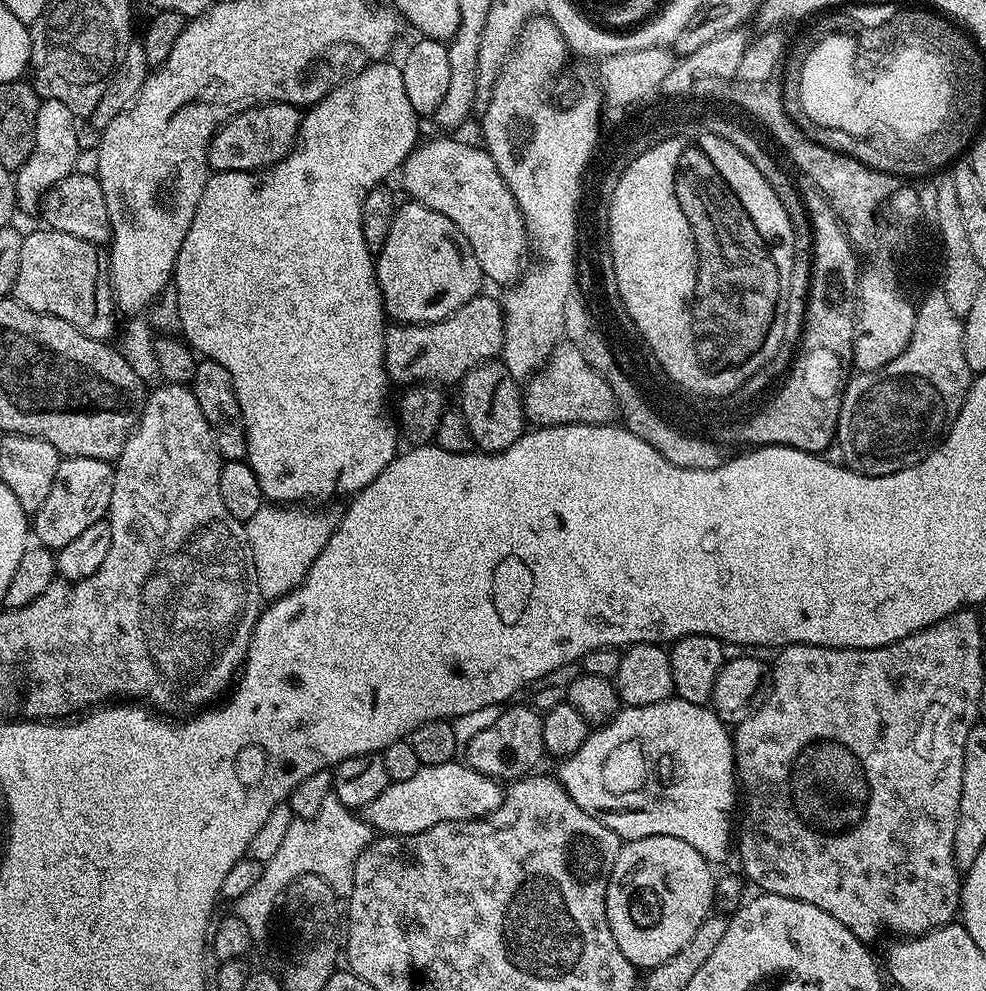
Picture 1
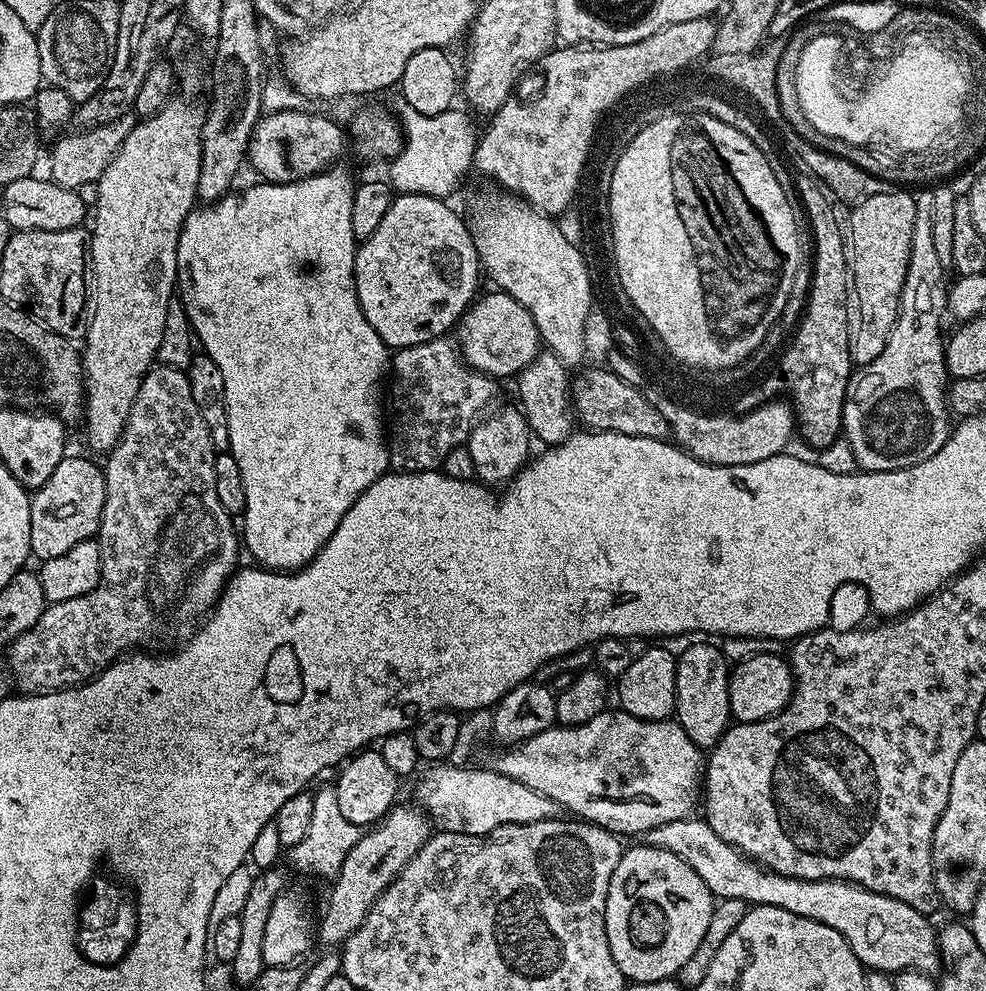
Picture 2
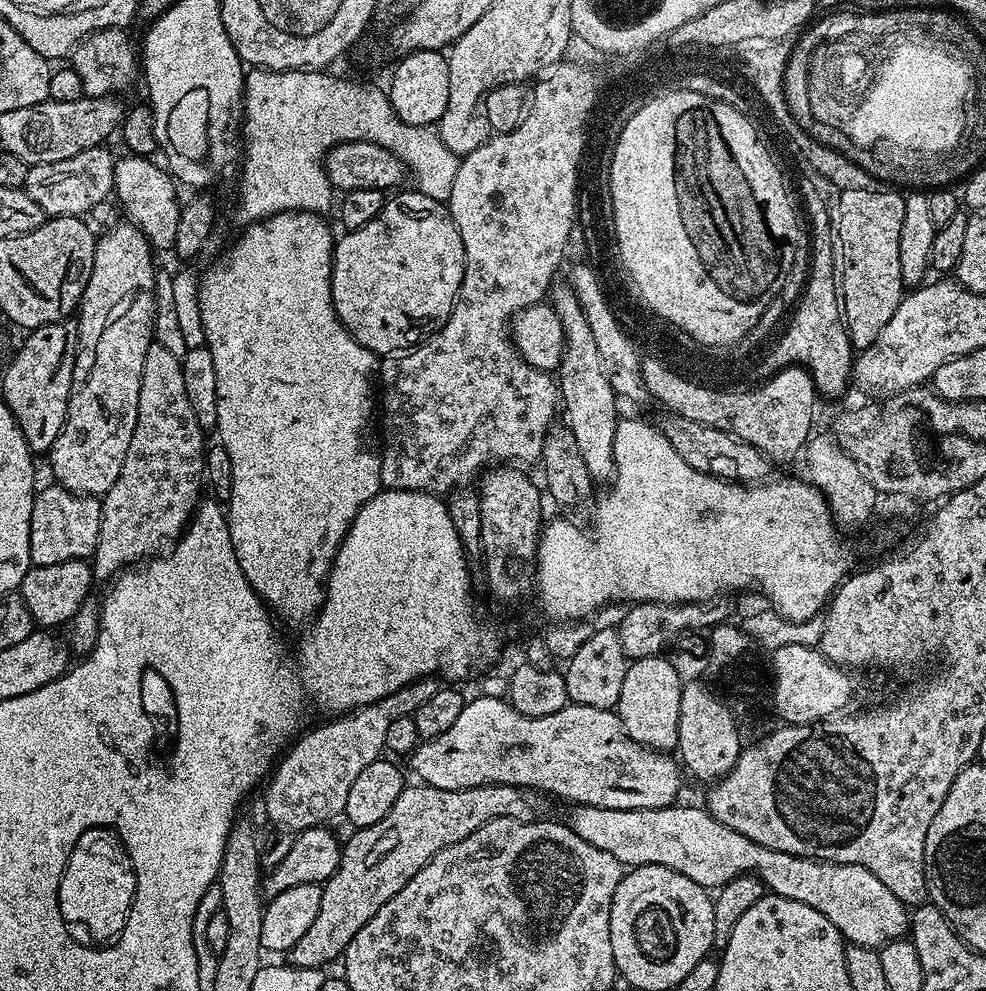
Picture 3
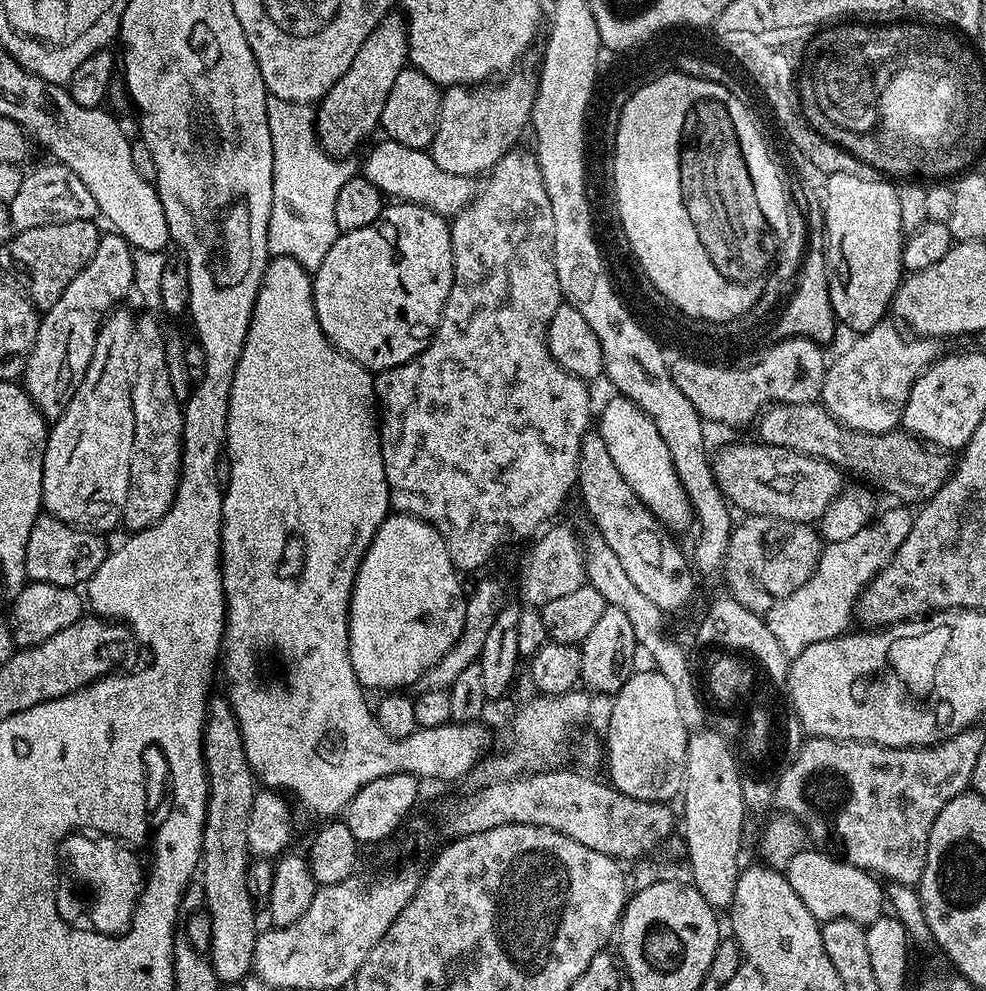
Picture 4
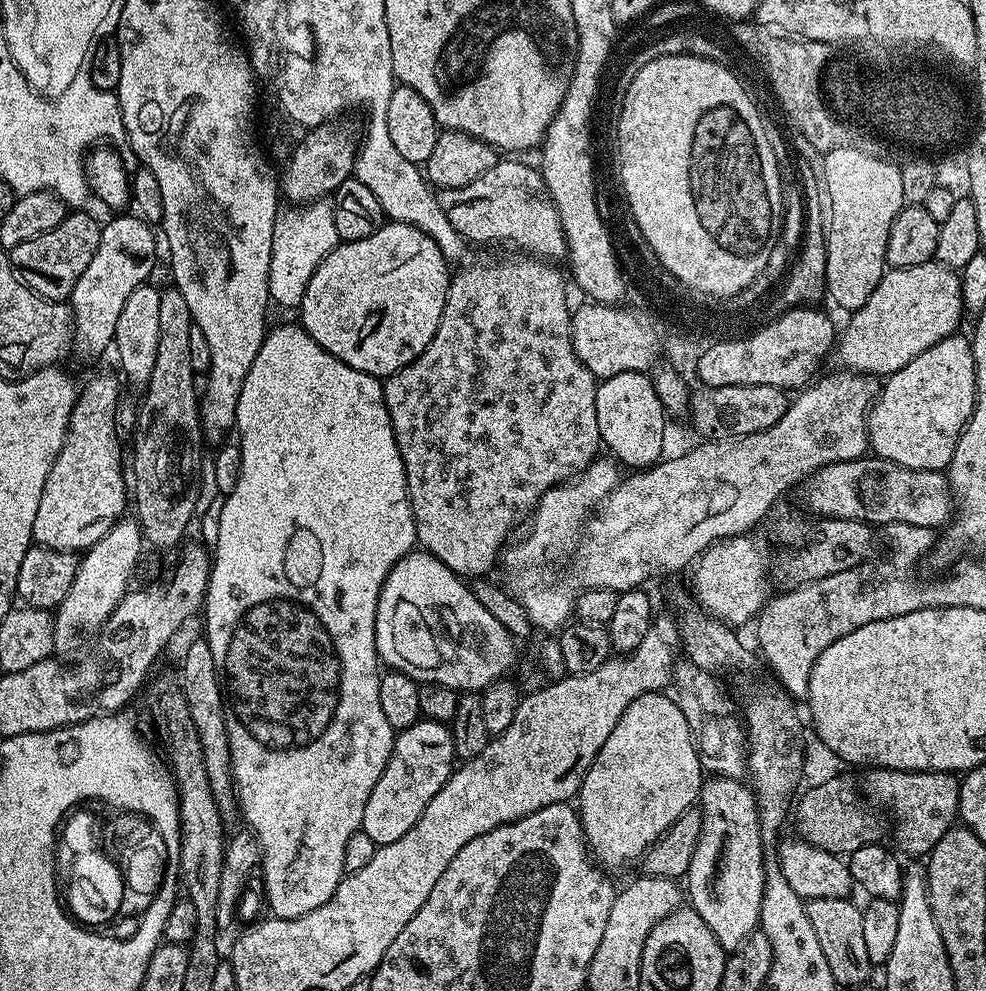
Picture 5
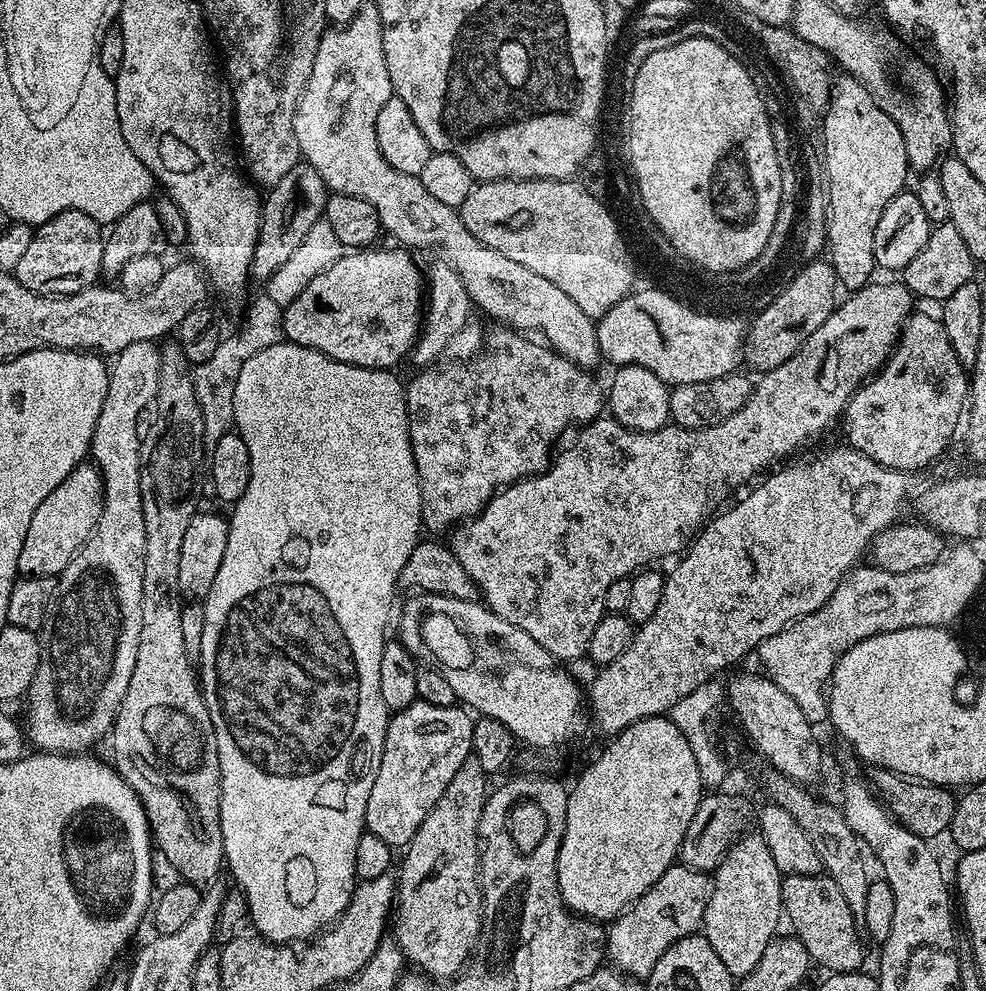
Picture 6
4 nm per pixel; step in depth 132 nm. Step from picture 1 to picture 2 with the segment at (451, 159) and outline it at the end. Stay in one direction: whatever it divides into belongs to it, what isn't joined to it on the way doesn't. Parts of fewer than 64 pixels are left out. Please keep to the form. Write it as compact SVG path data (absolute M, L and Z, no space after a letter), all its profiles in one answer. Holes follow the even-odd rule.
M506 194L502 200L484 200L476 208L476 217L470 220L472 241L480 259L481 269L493 280L499 291L510 294L534 318L540 331L540 339L547 351L553 352L565 366L583 365L586 360L584 335L586 334L587 316L593 312L594 277L588 273L589 261L568 241L568 236L555 224L551 215L515 195Z

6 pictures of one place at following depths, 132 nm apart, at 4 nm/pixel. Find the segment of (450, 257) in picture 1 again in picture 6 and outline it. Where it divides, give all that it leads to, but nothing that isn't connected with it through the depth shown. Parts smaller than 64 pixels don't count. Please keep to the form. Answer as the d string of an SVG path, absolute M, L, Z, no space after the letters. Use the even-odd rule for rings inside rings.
M400 246L380 247L345 251L338 262L334 262L334 266L322 270L322 274L318 274L318 278L314 278L314 282L310 282L310 286L306 286L306 290L294 298L294 302L286 305L284 340L312 348L343 364L356 364L360 368L395 369L395 364L411 353L420 336L422 309L426 304L426 280L411 251Z

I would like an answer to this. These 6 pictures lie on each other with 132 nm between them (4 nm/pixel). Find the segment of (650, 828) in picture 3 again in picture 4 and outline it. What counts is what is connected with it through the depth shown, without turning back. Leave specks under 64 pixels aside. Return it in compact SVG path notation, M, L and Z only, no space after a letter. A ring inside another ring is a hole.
M805 850L794 854L786 869L790 886L794 886L794 894L798 894L802 902L806 902L806 910L810 910L810 914L814 914L814 918L821 922L850 918L850 922L865 926L873 924L886 908L886 892L881 881L871 872L856 868L835 855L827 856L824 853L827 851L816 851L820 852Z

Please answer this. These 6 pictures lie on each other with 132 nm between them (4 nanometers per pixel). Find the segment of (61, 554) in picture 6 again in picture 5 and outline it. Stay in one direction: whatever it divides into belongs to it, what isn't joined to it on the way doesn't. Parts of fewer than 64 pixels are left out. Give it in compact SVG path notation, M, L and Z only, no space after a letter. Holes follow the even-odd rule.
M104 372L94 377L85 388L83 385L76 399L62 450L50 468L38 514L34 514L32 538L39 547L83 553L125 515L124 503L129 503L130 496L124 493L126 464L120 461L118 409L122 380L116 376Z

